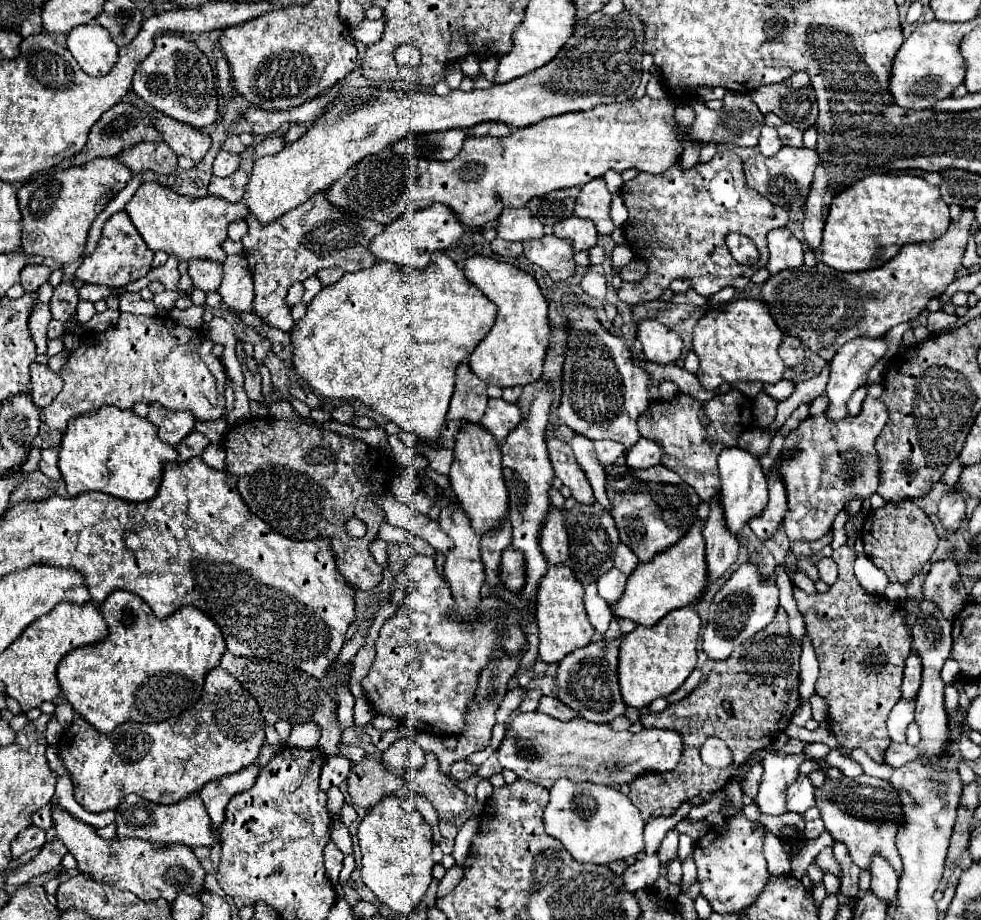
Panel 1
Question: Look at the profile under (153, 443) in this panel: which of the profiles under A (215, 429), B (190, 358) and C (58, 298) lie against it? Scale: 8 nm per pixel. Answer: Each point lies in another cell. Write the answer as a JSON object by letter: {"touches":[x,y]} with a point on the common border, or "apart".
{"A":{"touches":[202,434]},"B":{"touches":[95,409]},"C":"apart"}

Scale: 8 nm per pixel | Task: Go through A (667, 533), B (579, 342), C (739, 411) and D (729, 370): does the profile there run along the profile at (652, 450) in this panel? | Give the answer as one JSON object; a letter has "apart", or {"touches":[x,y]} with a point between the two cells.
{"A":{"touches":[641,468]},"B":{"touches":[633,445]},"C":{"touches":[657,444]},"D":"apart"}

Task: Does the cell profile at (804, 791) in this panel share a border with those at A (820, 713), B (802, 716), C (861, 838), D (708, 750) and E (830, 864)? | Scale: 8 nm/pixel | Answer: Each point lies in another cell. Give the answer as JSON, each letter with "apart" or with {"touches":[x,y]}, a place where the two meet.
{"A":"apart","B":"apart","C":{"touches":[815,797]},"D":"apart","E":"apart"}

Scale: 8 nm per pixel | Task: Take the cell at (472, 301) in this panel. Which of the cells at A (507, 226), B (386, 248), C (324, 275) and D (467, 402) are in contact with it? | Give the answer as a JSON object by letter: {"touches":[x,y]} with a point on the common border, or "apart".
{"A":"apart","B":{"touches":[413,266]},"C":{"touches":[335,281]},"D":{"touches":[453,389]}}

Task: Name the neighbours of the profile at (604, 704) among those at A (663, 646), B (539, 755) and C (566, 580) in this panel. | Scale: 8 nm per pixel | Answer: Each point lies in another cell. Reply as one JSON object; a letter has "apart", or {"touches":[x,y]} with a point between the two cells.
{"A":{"touches":[617,672]},"B":{"touches":[592,721]},"C":{"touches":[574,650]}}

